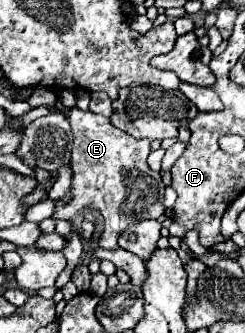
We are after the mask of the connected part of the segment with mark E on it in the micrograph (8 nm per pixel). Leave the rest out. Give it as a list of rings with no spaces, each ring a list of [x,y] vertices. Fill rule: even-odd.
[[[71,108],[71,114],[69,114],[69,120],[71,120],[71,128],[73,128],[73,160],[71,160],[71,168],[73,168],[73,186],[71,186],[71,192],[73,192],[73,200],[71,200],[71,202],[69,202],[69,204],[61,204],[61,202],[57,202],[57,212],[55,212],[55,216],[53,216],[53,218],[47,218],[47,220],[43,220],[43,222],[41,222],[41,224],[39,224],[39,228],[41,228],[41,232],[53,232],[53,230],[55,230],[55,220],[67,220],[67,221],[69,221],[69,220],[71,220],[71,219],[72,219],[72,218],[73,218],[73,217],[74,217],[74,216],[76,216],[76,214],[77,214],[77,213],[78,213],[78,214],[79,214],[79,213],[81,213],[81,212],[82,212],[82,211],[83,211],[83,210],[84,210],[84,209],[85,209],[85,208],[91,208],[91,210],[97,210],[97,212],[99,212],[99,214],[101,214],[101,216],[103,216],[103,218],[105,218],[105,230],[103,230],[103,236],[101,236],[101,240],[99,240],[99,246],[103,246],[103,248],[107,248],[107,250],[113,250],[113,248],[117,248],[117,238],[119,238],[119,232],[123,232],[123,228],[127,228],[127,224],[131,224],[131,222],[133,222],[133,220],[141,220],[141,218],[143,218],[143,216],[151,216],[151,218],[159,218],[159,216],[161,216],[161,214],[163,214],[163,212],[165,212],[165,208],[163,208],[163,204],[161,204],[161,200],[163,200],[163,196],[165,196],[165,184],[163,184],[163,180],[161,180],[161,174],[159,174],[159,172],[155,172],[155,170],[151,170],[151,168],[149,168],[149,164],[147,164],[147,156],[149,156],[149,152],[151,152],[151,148],[149,148],[149,140],[147,140],[147,138],[143,138],[143,140],[135,140],[135,138],[131,138],[131,136],[127,136],[127,134],[125,134],[125,132],[119,132],[119,130],[117,130],[117,128],[115,128],[115,126],[113,126],[113,124],[111,124],[111,122],[109,122],[109,118],[107,118],[107,116],[101,116],[101,114],[93,114],[93,112],[81,112],[81,110],[79,110],[79,108]],[[107,200],[121,200],[121,202],[119,202],[119,204],[115,204],[115,206],[111,206],[111,208],[109,208],[109,210],[111,210],[111,214],[107,214]],[[127,208],[135,208],[135,210],[139,210],[139,212],[141,212],[141,214],[139,214],[139,216],[141,216],[141,218],[131,218],[131,216],[129,216],[129,214],[127,214]]]

